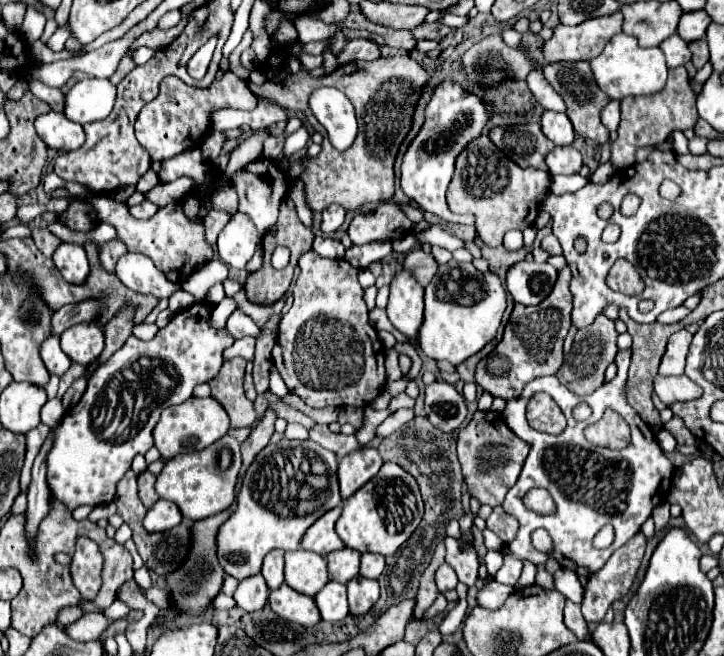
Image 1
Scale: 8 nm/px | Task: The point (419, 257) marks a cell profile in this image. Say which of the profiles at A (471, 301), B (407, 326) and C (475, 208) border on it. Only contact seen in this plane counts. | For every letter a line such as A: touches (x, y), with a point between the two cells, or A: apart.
A: touches (432, 276)
B: touches (414, 278)
C: apart

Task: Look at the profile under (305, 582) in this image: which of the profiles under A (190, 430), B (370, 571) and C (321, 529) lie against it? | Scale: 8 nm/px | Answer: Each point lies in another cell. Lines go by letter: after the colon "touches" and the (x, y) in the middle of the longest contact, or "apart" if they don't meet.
A: apart
B: apart
C: touches (312, 551)

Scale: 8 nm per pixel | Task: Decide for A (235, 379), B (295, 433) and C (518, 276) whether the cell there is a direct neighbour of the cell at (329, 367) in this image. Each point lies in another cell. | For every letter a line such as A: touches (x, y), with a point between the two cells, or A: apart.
A: apart
B: apart
C: apart

